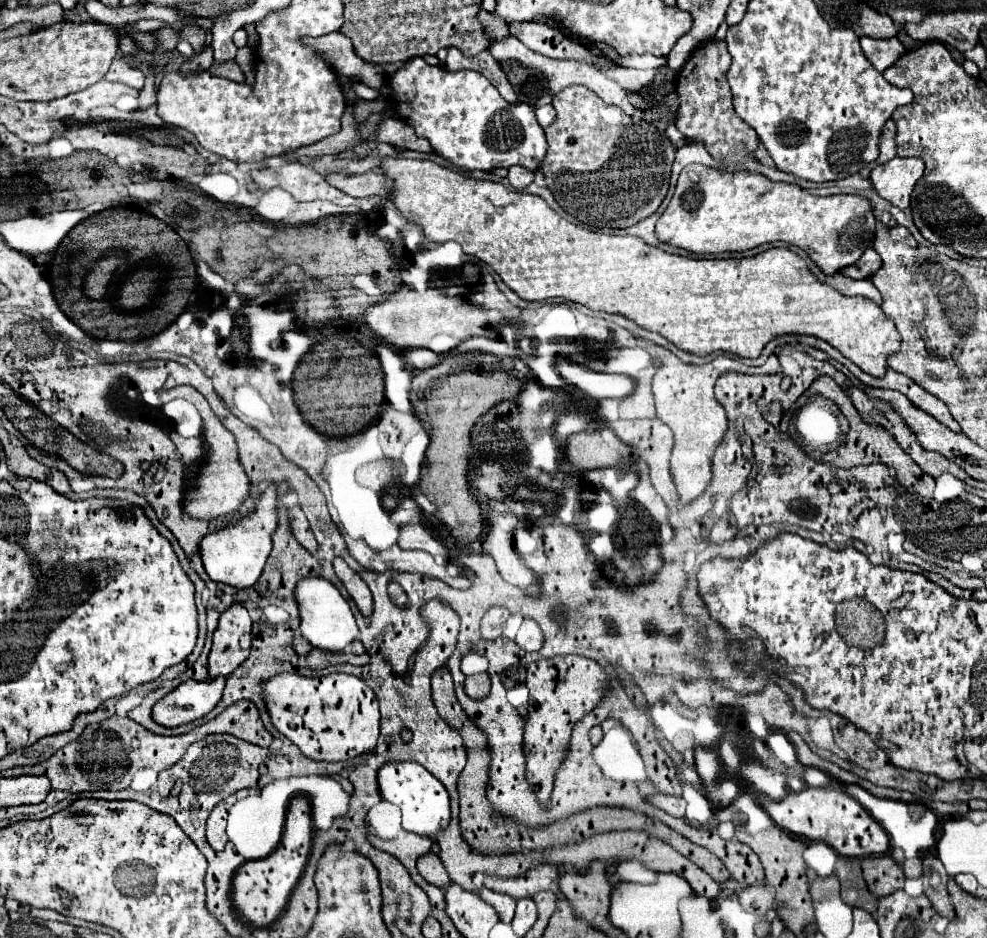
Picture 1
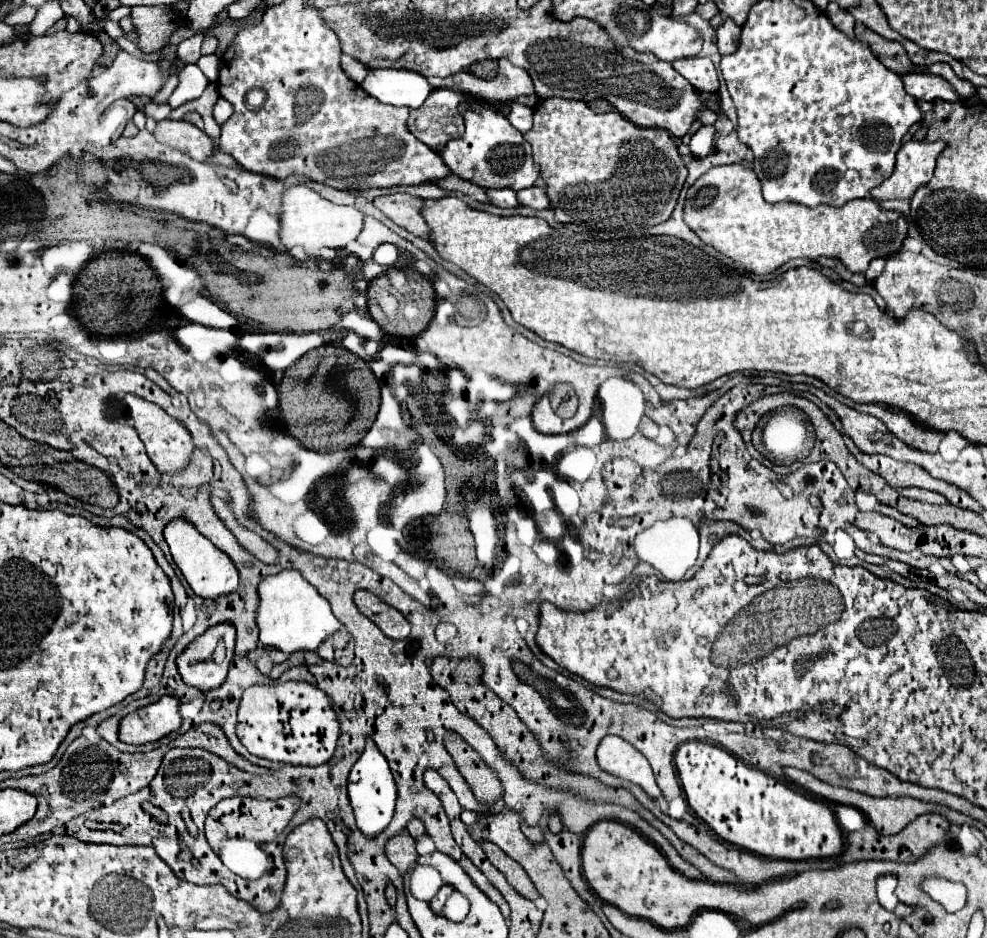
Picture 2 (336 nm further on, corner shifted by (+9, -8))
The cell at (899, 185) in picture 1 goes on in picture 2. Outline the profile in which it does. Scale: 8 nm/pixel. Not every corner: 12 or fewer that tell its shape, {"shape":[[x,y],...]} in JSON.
{"shape":[[908,141],[872,199],[910,199],[932,179],[946,141]]}

